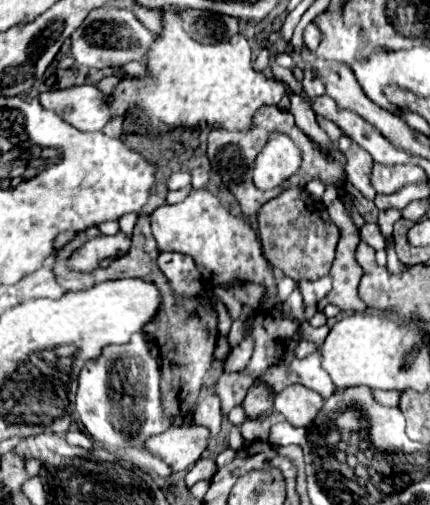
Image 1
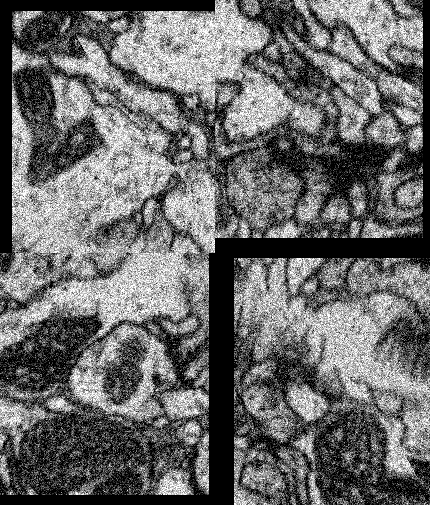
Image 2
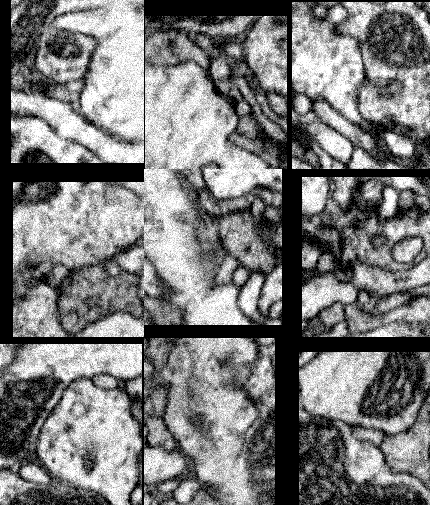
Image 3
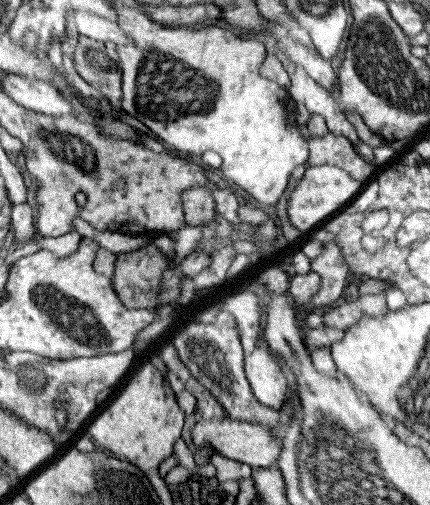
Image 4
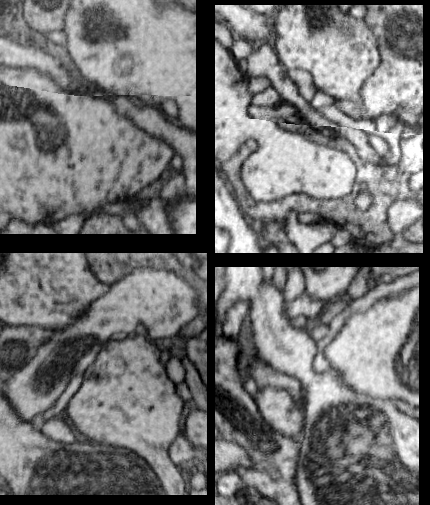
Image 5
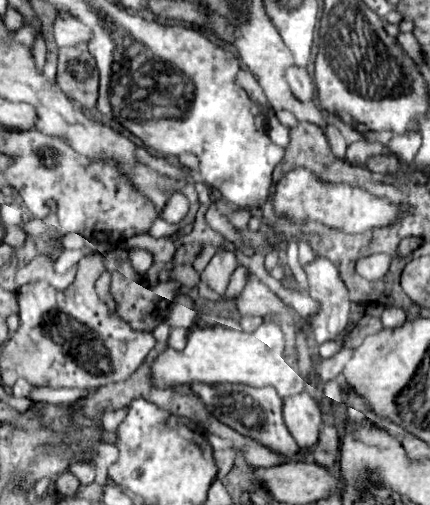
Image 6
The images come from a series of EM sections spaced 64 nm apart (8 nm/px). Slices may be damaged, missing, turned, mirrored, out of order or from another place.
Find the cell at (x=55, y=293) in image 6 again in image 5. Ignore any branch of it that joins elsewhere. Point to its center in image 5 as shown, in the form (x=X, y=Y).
(x=47, y=282)

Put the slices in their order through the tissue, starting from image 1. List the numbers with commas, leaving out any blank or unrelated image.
1, 2, 3, 5, 4, 6

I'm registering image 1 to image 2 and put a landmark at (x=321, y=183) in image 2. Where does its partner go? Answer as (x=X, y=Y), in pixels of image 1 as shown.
(x=348, y=231)

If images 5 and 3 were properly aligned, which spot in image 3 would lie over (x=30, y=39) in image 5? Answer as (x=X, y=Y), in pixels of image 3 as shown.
(x=40, y=89)

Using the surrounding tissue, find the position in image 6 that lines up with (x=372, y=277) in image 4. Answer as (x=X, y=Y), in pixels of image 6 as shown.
(x=372, y=299)

